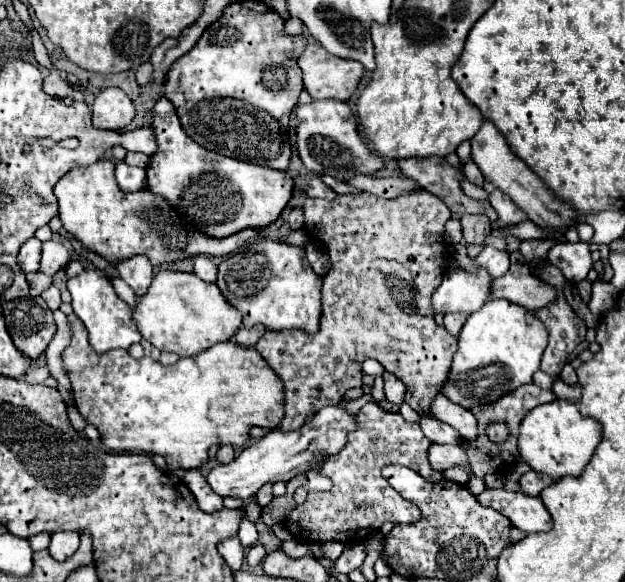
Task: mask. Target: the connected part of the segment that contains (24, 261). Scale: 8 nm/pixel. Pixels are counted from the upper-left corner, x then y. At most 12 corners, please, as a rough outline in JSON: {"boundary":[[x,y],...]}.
{"boundary":[[42,242],[22,244],[16,260],[24,274],[38,270]]}

